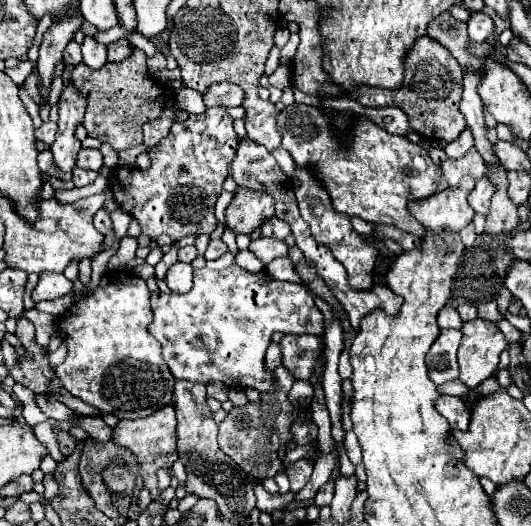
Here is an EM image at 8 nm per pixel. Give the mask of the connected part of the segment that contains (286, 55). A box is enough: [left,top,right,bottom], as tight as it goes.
[280,33,300,65]

